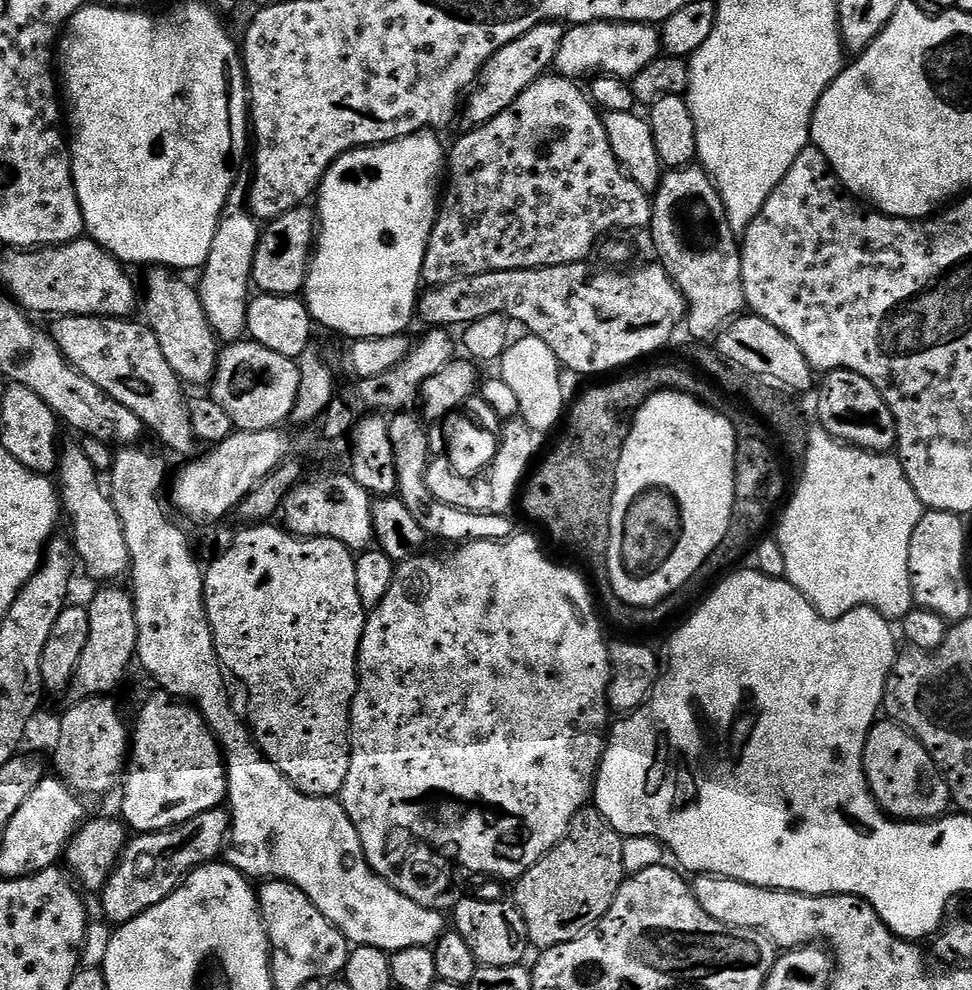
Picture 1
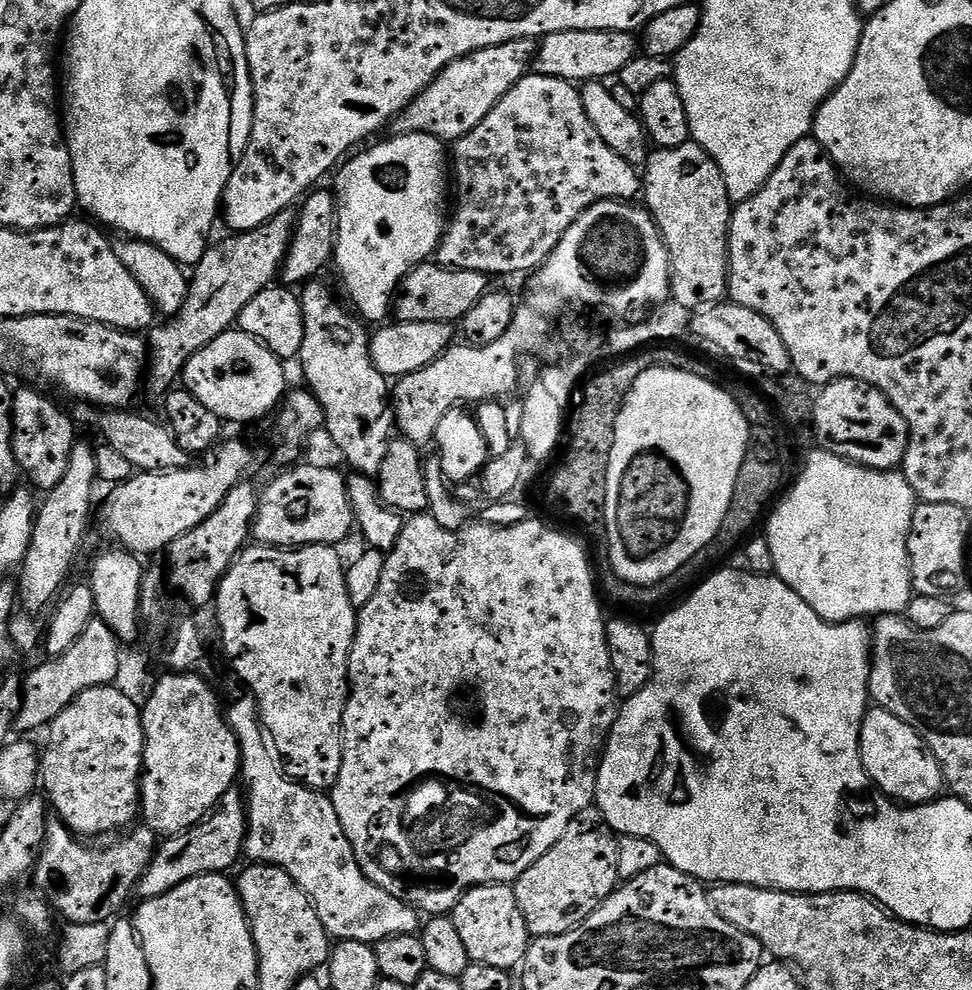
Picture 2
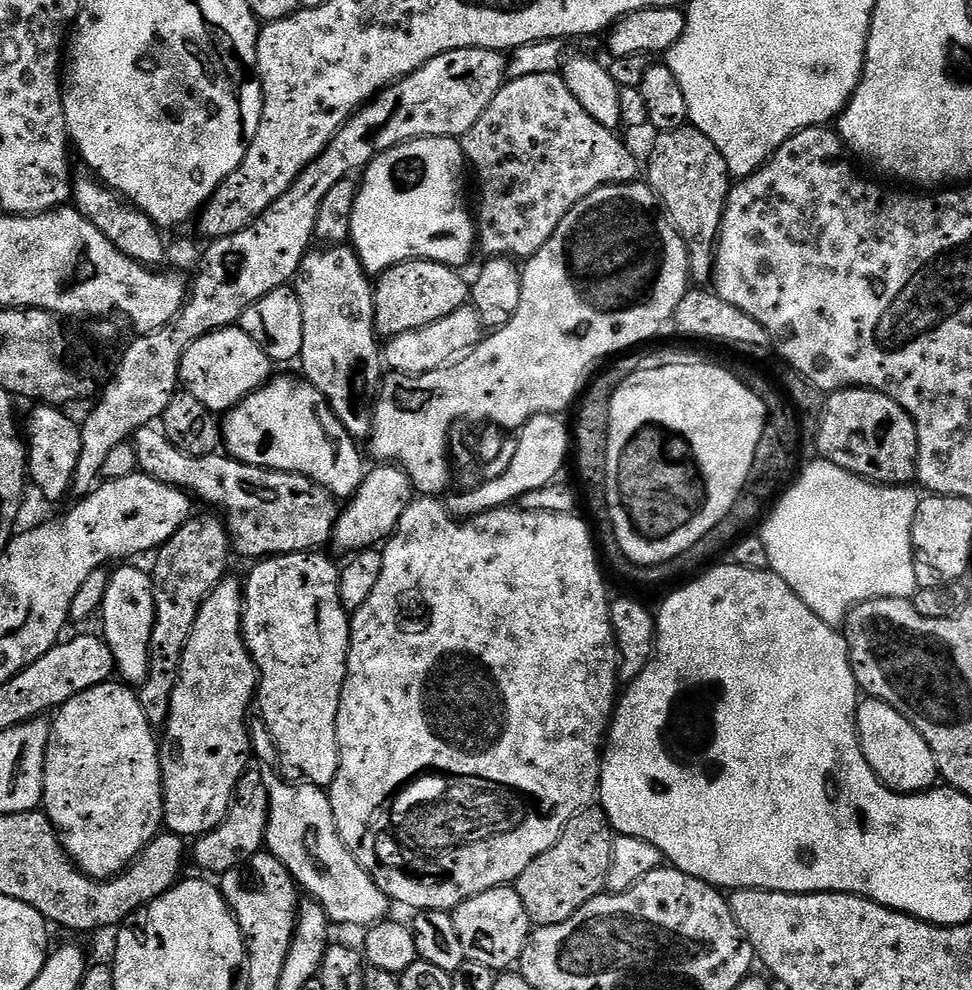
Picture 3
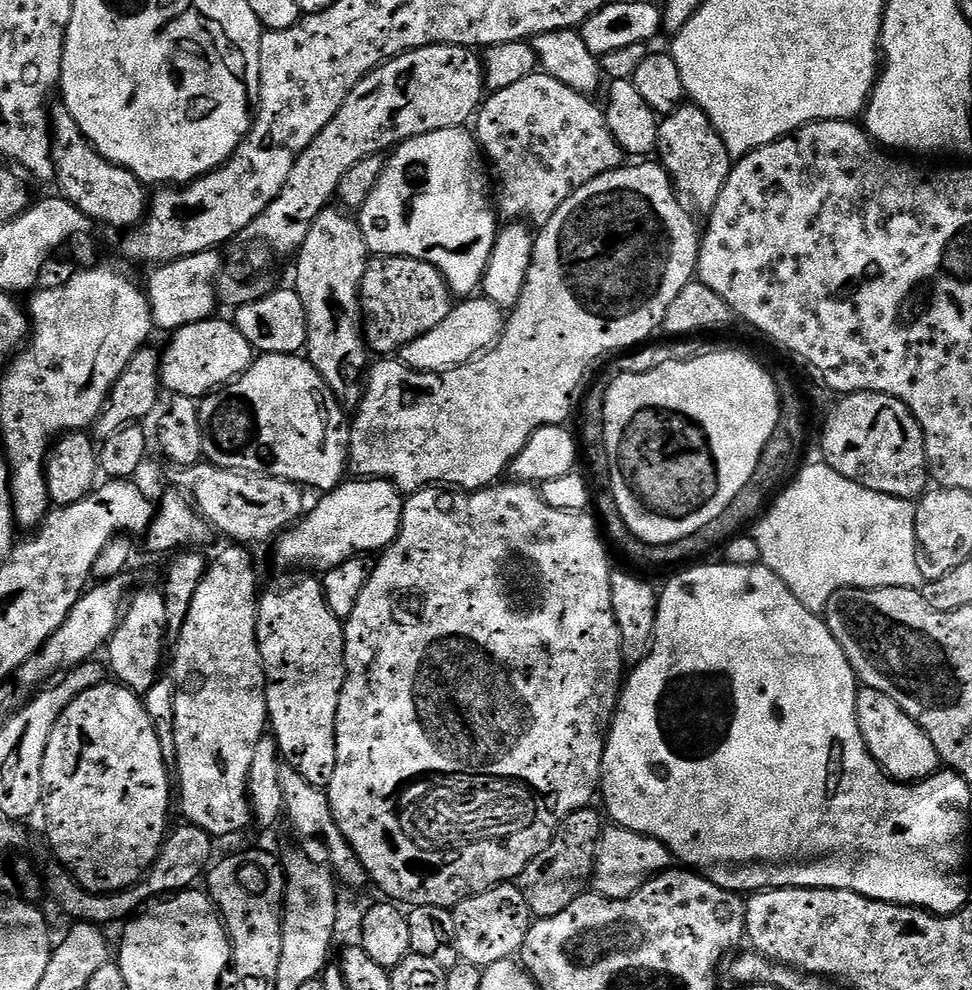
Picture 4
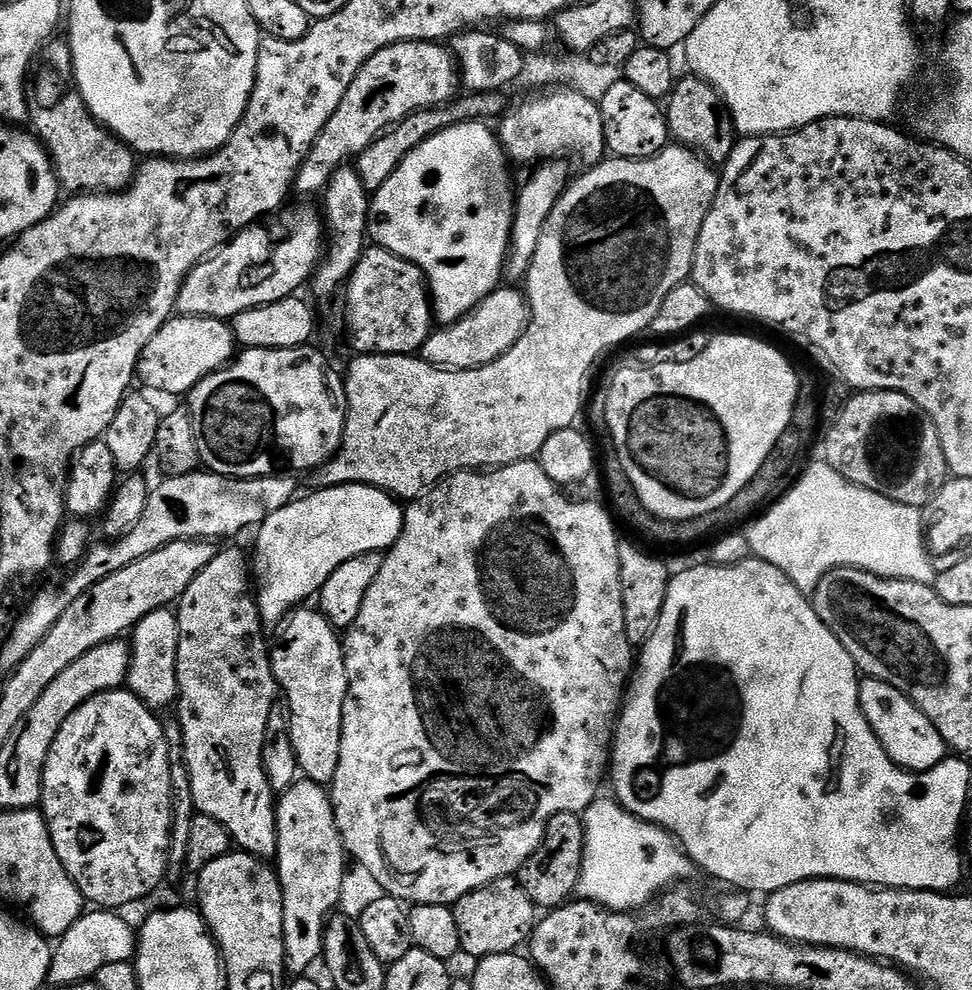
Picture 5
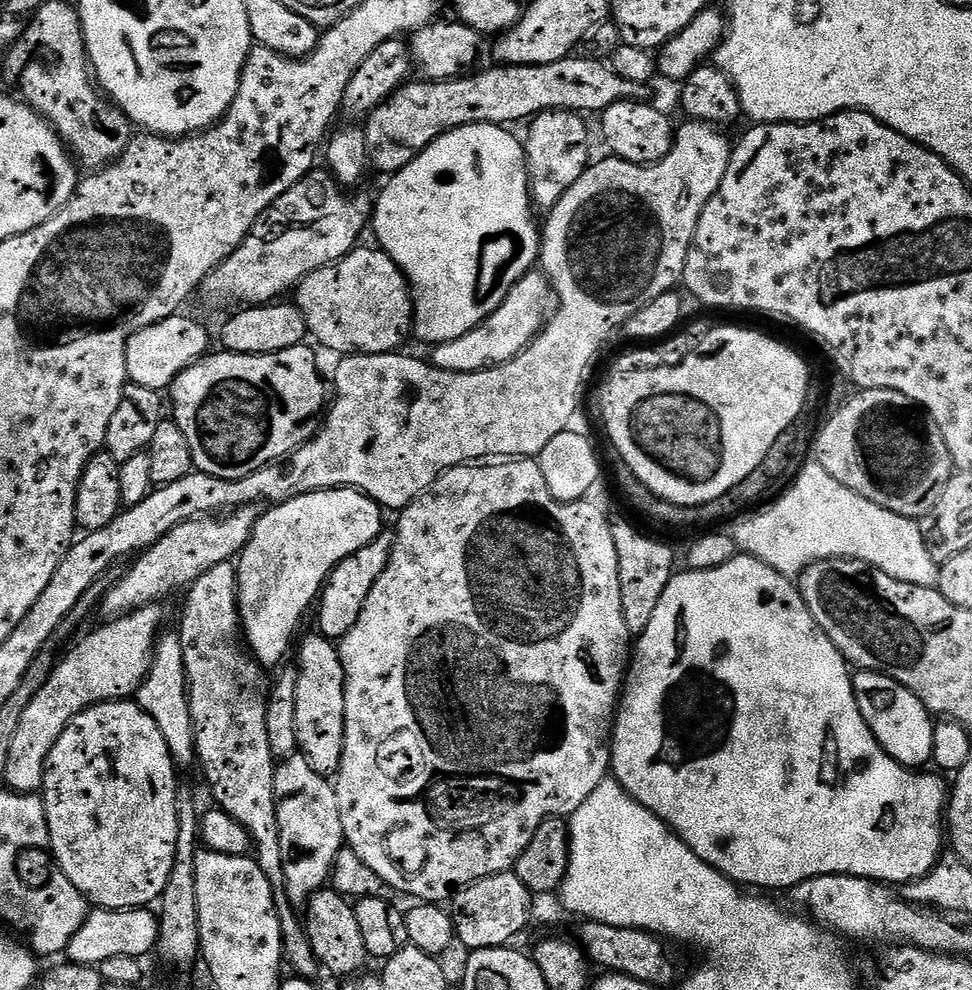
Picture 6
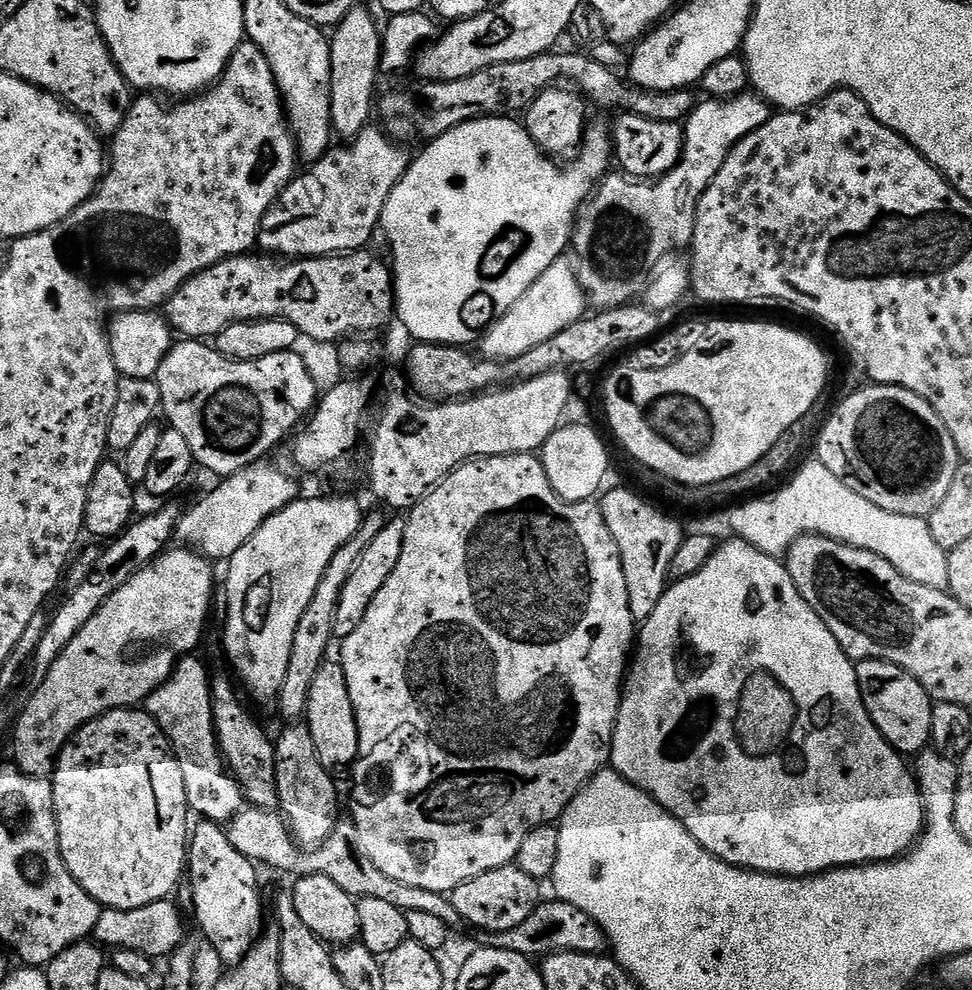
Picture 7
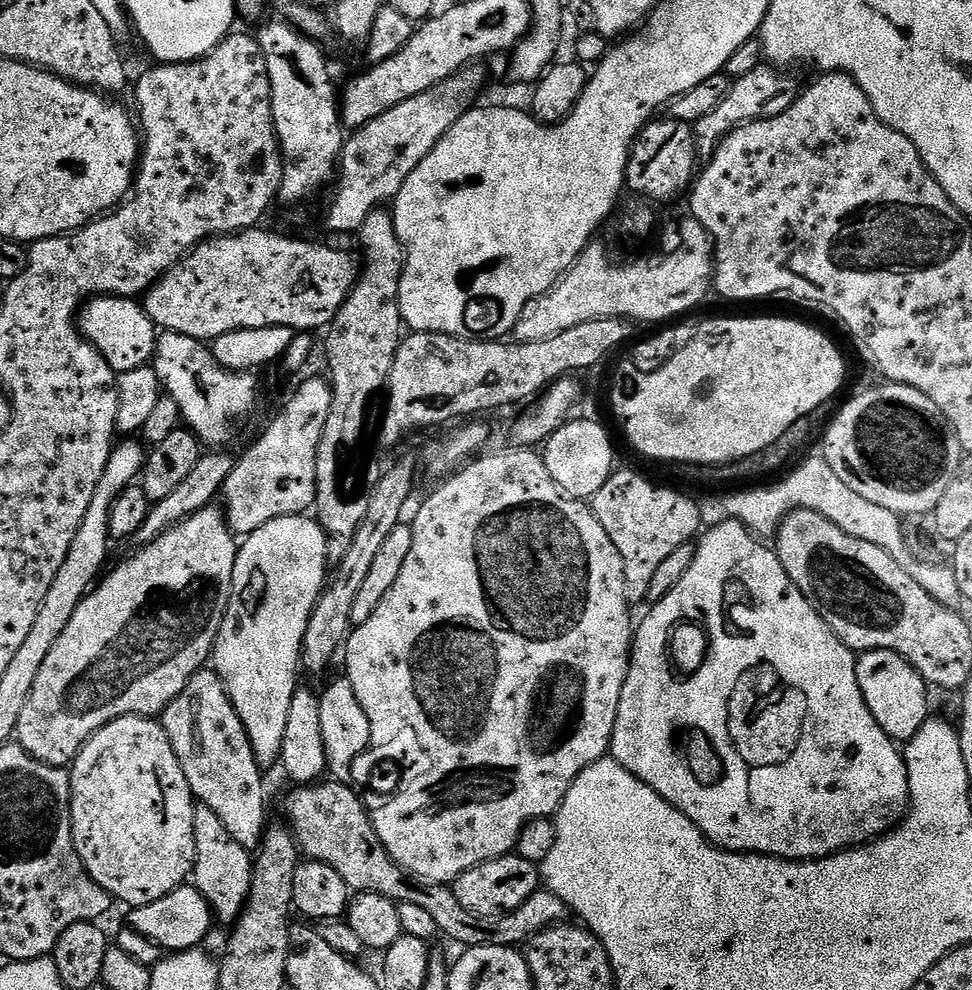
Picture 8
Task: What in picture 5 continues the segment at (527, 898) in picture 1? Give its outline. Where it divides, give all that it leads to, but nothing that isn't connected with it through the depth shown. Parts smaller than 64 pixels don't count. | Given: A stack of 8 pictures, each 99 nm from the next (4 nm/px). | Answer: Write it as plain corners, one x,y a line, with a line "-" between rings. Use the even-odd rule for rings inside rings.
563,812
548,824
544,843
518,873
520,888
540,910
561,908
573,899
584,861
584,821
581,813

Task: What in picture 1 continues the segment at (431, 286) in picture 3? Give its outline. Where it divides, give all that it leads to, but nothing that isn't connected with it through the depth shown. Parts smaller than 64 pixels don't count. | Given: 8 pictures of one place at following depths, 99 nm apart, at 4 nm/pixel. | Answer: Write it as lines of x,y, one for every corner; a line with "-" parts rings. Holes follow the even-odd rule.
581,262
578,264
563,264
562,266
550,266
549,268
531,268
530,270
502,270
501,272
491,272
490,274
478,274
474,278
470,278
469,280
455,280
454,282
450,282
446,286
438,286
437,288
428,288
427,290
421,291
419,297
418,297
418,316
419,319
424,319
426,323
428,323
428,326
431,326
433,329
436,330
453,330
452,328
459,329
461,326
467,326
469,324
473,324
474,322
478,322
482,318
486,318
487,316
503,316
505,320
509,322
515,322
517,320
518,323
524,324
523,331
525,333
531,334
533,336
537,336
538,339
541,339
542,342
546,342
548,346
552,349
554,354
557,356
559,362
565,369
568,368
572,372
577,372
580,376
596,376
599,374
599,372
612,372
615,373
617,370
615,368
620,368
623,366
623,364
632,364
635,362
635,360
640,360
643,358
643,356
652,356
655,354
656,351
659,350
659,348
664,348
667,346
668,343
672,340
672,335
676,332
676,327
683,325
686,320
686,305
684,302
684,296
683,294
678,290
678,286
672,281
670,278
670,274
666,274
666,270
661,266
659,262
652,262
652,264
648,264
645,266
645,268
636,268
633,270
633,272
624,272
622,270
604,270
608,272
600,272
597,274
597,276
591,276
590,273
588,273
588,267
589,265
587,263

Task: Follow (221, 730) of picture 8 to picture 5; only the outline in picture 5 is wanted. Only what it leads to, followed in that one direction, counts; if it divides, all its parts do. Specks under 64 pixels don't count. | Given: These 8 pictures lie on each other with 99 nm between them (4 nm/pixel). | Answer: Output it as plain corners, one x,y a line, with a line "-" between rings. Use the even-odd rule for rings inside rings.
171,607
159,608
142,618
131,629
130,659
127,691
133,692
143,704
153,710
168,708
177,703
180,687
176,681
176,651
178,650
178,622

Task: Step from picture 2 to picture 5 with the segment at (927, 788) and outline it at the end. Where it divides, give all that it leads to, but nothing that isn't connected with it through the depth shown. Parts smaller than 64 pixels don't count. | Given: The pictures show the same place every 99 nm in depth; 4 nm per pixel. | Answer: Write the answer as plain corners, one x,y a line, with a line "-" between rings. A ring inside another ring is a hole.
861,679
860,709
888,757
900,768
909,772
925,772
945,759
946,745
942,734
938,734
930,718
926,718
926,714
922,714
922,710
918,710
918,706
894,686
881,680

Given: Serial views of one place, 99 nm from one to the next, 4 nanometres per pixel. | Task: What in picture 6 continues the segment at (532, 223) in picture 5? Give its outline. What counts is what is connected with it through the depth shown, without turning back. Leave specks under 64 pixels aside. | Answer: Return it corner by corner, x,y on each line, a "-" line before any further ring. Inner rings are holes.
564,108
540,112
533,116
528,128
528,140
523,141
524,154
528,157
530,187
534,193
534,204
541,213
551,212
562,194
582,178
588,169
588,128
584,125
585,117
579,112
567,112

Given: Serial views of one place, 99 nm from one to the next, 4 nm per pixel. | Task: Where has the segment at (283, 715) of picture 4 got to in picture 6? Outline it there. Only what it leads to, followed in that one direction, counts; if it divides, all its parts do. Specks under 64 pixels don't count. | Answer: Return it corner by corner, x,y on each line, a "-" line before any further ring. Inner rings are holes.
319,634
305,638
298,663
298,748
307,757
310,766
323,776
331,777
340,771
344,754
344,667
340,661
340,649
333,641

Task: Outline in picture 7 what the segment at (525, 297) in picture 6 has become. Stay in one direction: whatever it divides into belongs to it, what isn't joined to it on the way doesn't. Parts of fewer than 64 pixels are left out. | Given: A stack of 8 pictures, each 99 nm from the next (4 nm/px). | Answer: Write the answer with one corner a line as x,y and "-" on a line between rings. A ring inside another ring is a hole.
561,258
553,262
550,270
543,272
538,282
534,282
534,286
530,286
530,290
526,290
526,294
522,294
522,298
518,298
518,302
514,302
514,306
510,306
510,310
499,316
481,335
479,355
497,362
522,358
526,350
542,346
542,342
554,338
554,334
562,334
566,326
574,326
574,322
584,319
585,315
586,297
584,287
576,278
575,263
571,259

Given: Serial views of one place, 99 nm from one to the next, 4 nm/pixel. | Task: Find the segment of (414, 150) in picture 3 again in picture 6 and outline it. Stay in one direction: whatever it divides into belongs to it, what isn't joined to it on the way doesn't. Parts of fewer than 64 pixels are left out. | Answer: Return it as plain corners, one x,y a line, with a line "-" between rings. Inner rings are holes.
471,124
450,130
442,134
430,146
426,146
416,157
404,167
401,172
395,173
392,180
377,195
374,200
374,211
370,217
371,231
376,231
375,243
388,253
399,268
408,277
408,283
414,297
414,336
415,339
425,340
428,346
445,344
454,338
462,338
462,334
470,334
510,294
513,286
525,276
527,272
537,267
540,258
540,245
542,243
542,228
532,217
534,213
534,193
530,187
530,173
528,171
528,157
524,154
521,137
516,137
515,131
498,124

